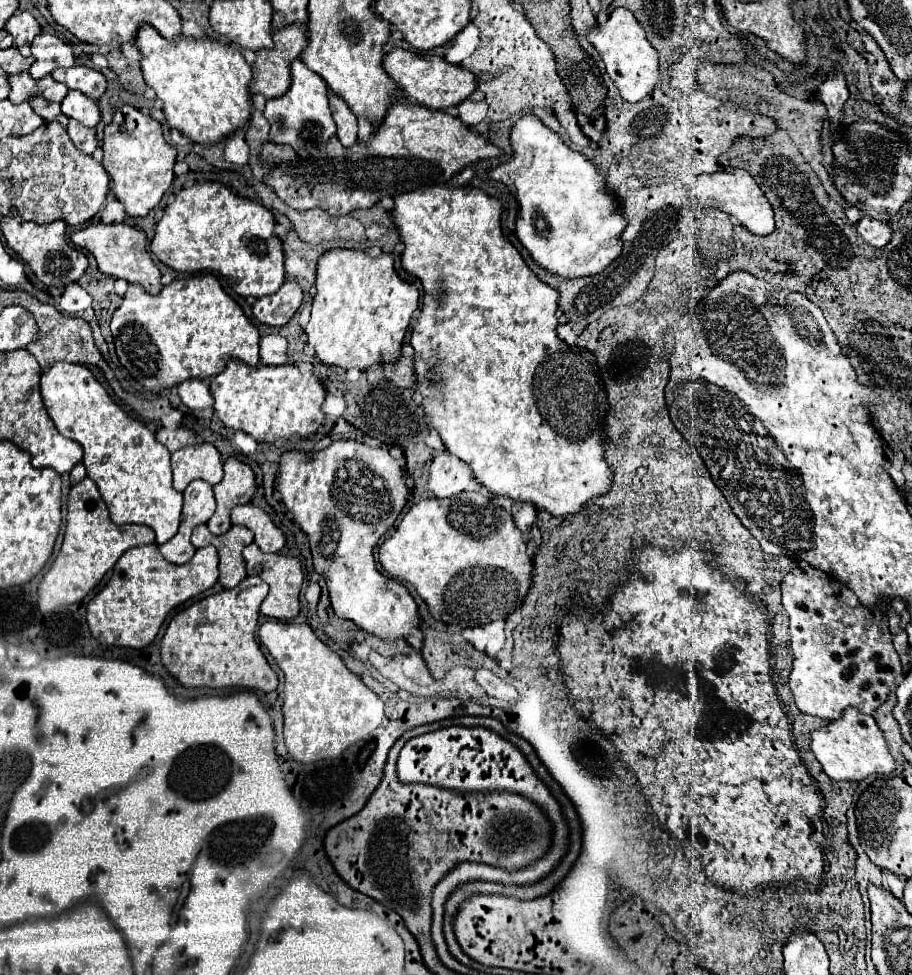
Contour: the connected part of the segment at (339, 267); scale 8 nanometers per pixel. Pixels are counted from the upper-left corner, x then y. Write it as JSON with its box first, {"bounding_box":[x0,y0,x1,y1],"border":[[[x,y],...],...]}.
{"bounding_box":[305,248,419,370],"border":[[[341,248],[325,252],[317,264],[315,288],[317,294],[313,298],[311,320],[305,326],[305,334],[319,362],[327,366],[339,366],[345,370],[347,368],[367,370],[373,364],[397,362],[411,316],[419,306],[419,292],[397,276],[391,254],[381,254],[377,258],[371,258],[367,252],[341,250]]]}

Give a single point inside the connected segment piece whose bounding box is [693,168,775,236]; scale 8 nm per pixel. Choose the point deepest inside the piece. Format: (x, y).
(734, 191)

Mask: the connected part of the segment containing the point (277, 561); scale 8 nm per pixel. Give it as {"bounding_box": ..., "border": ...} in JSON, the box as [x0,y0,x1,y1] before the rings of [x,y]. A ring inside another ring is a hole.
{"bounding_box":[243,544,303,620],"border":[[[249,544],[243,550],[243,558],[245,558],[245,564],[247,564],[247,574],[249,576],[259,576],[263,582],[269,584],[269,594],[261,602],[261,612],[269,618],[293,620],[299,614],[299,590],[301,590],[301,584],[303,584],[301,562],[293,556],[261,552],[255,544]]]}

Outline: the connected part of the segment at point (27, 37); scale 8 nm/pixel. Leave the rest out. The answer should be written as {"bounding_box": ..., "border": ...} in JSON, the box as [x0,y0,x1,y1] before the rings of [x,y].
{"bounding_box":[5,12,41,56],"border":[[[15,12],[7,24],[5,24],[5,30],[15,38],[15,46],[19,48],[19,52],[23,56],[31,56],[31,42],[37,34],[41,34],[41,26],[39,22],[33,18],[33,14],[29,12]]]}

